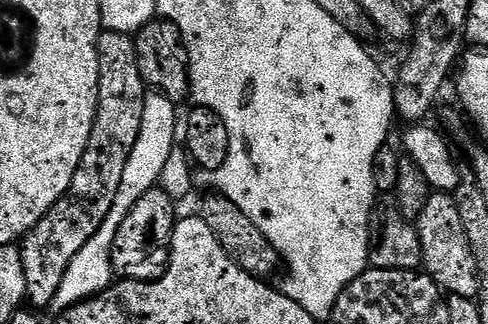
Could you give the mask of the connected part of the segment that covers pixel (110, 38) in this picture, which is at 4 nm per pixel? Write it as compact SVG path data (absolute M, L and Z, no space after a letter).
M104 30L99 36L97 52L99 99L93 132L81 156L79 170L61 200L57 200L57 204L49 208L47 215L21 239L19 246L21 264L25 268L26 301L32 302L32 307L50 307L53 296L57 294L57 287L61 284L61 276L65 276L69 260L73 260L73 256L81 252L85 244L89 244L89 240L101 228L105 216L109 216L109 208L113 208L125 164L141 132L141 116L145 112L149 90L141 76L141 68L135 55L134 37Z

